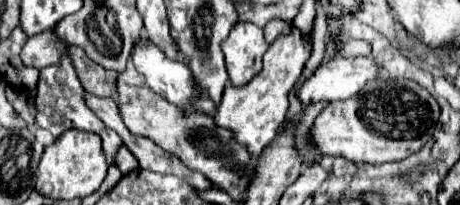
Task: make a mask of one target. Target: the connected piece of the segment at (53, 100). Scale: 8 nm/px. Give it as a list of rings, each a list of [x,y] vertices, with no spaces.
[[[65,54],[57,64],[53,66],[47,66],[43,70],[39,70],[39,80],[37,80],[37,114],[35,114],[35,122],[49,130],[55,138],[65,132],[67,128],[79,128],[79,130],[87,130],[87,132],[95,132],[101,136],[103,140],[103,150],[109,158],[109,164],[113,164],[115,160],[115,152],[117,148],[123,144],[119,142],[119,136],[115,134],[115,130],[103,126],[103,122],[99,122],[99,118],[87,108],[85,100],[83,100],[83,86],[75,74],[75,68],[71,64],[71,58]]]

